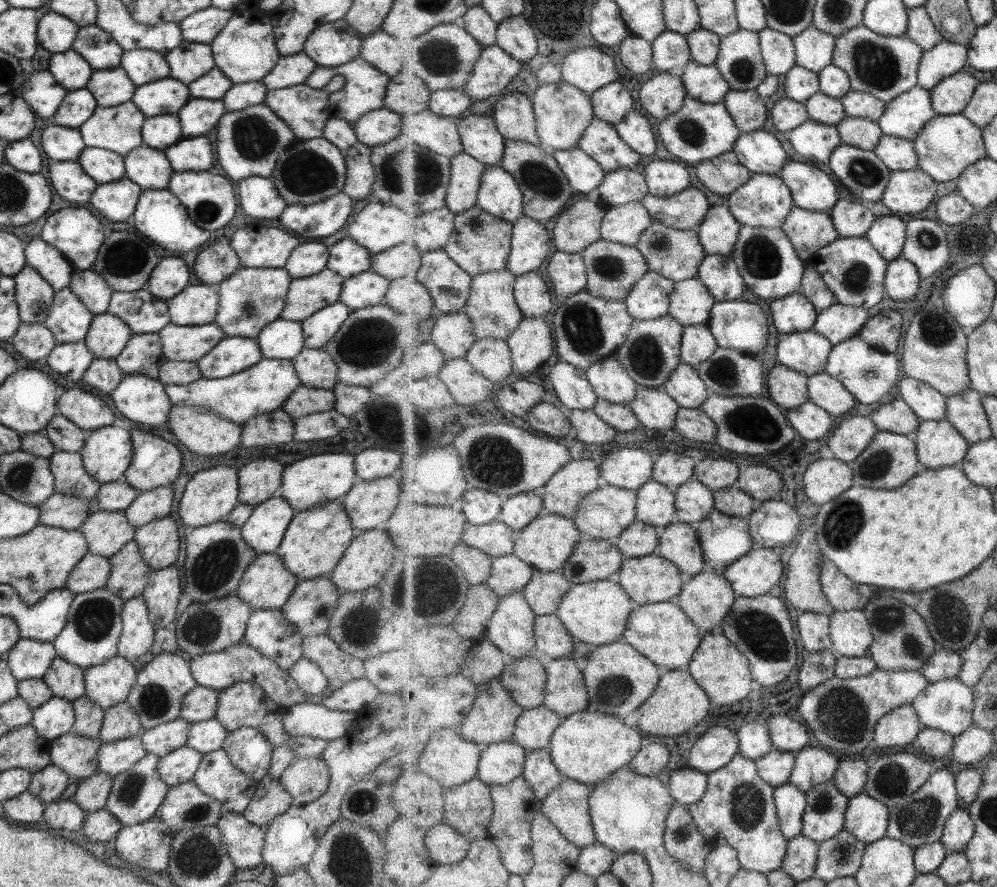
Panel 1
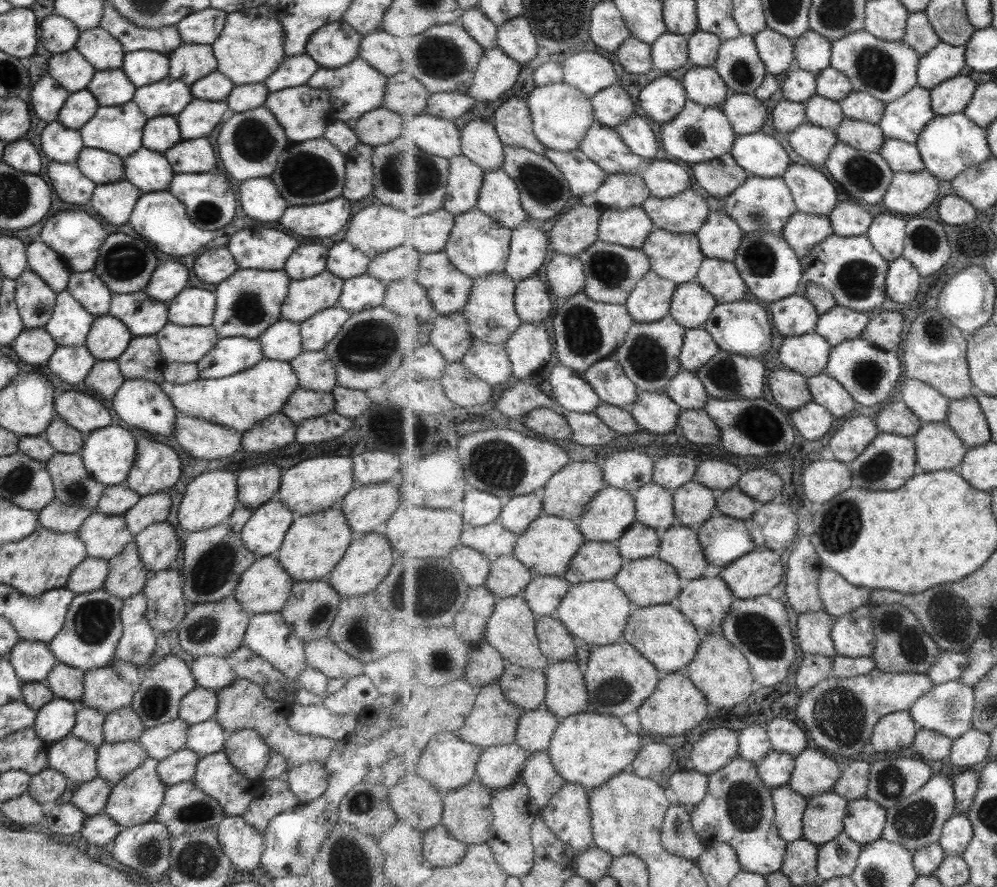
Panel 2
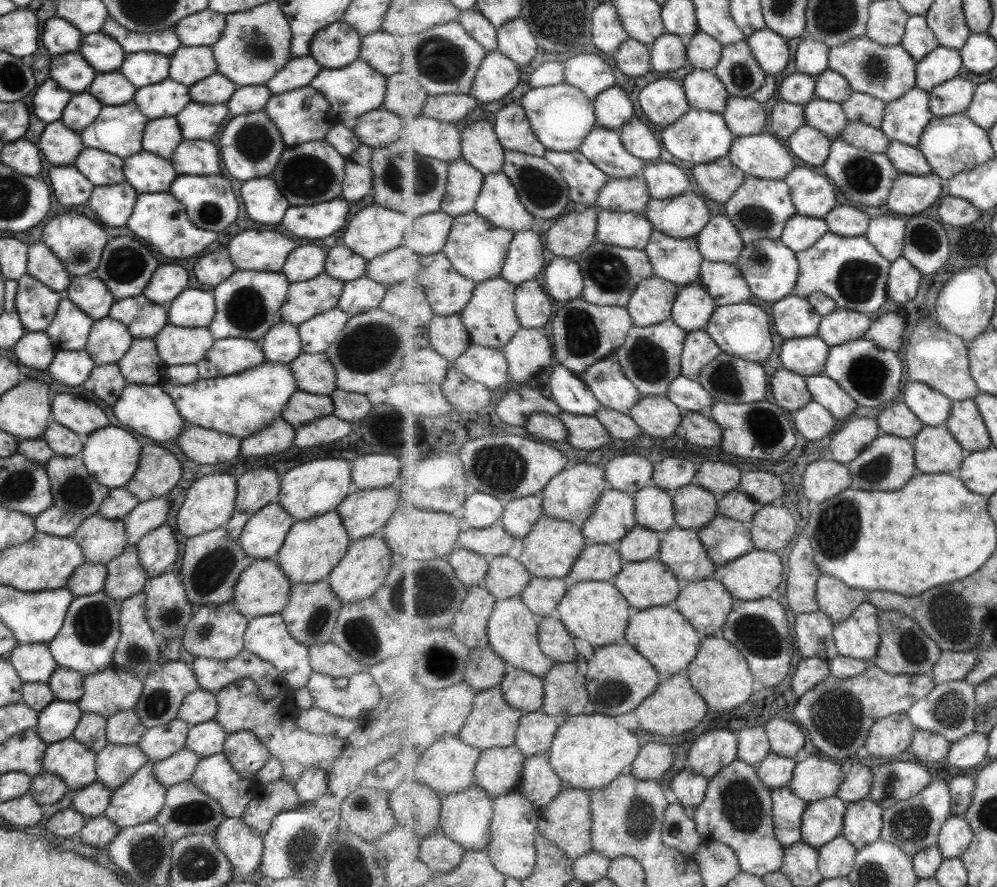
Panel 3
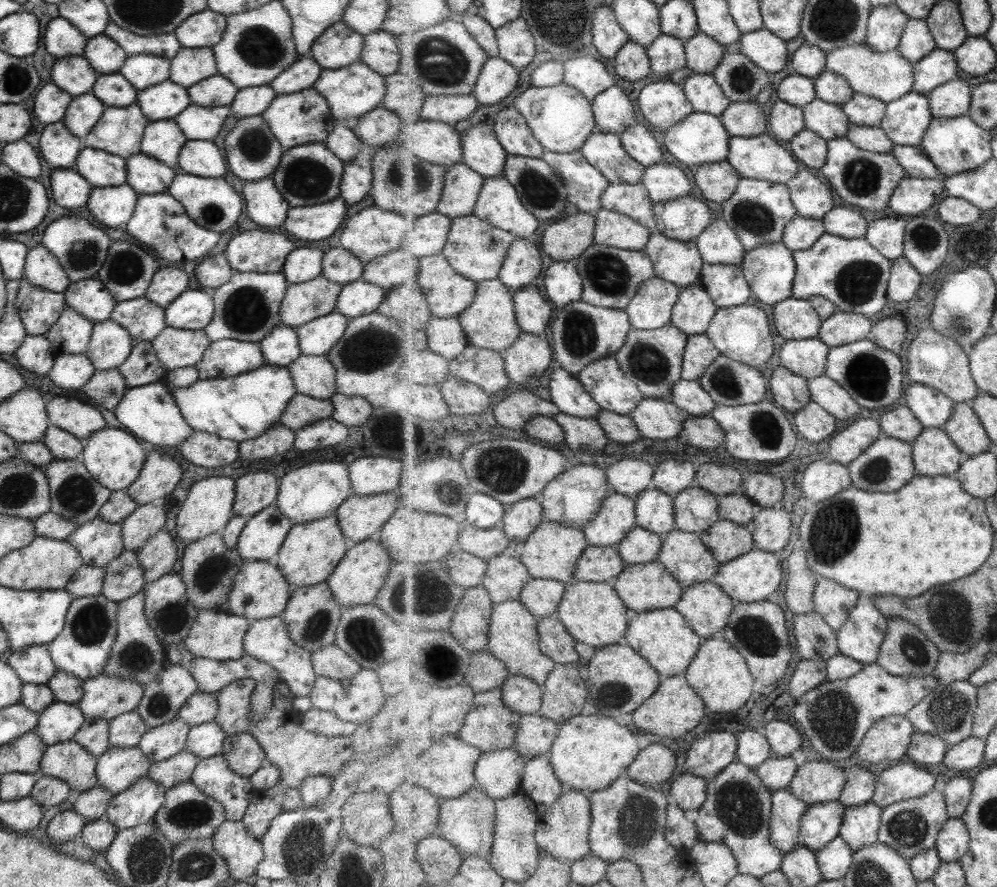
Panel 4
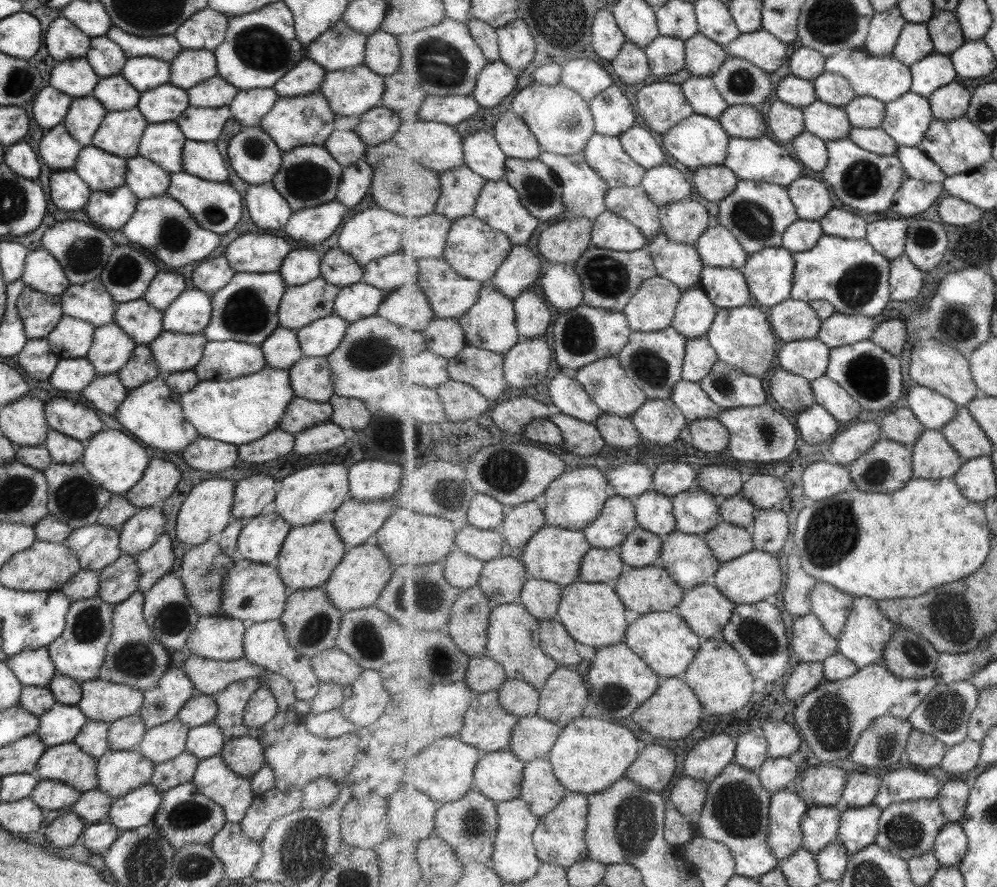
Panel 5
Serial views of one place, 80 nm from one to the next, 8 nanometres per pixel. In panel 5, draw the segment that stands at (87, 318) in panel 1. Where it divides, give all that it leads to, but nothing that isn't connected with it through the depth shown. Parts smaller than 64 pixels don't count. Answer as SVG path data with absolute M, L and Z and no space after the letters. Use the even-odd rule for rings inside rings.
M62 315L46 337L51 354L61 358L83 358L91 347L94 327L88 322Z

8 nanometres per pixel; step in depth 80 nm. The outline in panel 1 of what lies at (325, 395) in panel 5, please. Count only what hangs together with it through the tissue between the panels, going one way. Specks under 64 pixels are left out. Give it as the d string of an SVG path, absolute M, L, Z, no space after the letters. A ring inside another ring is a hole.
M303 348L290 361L303 386L332 390L337 382L335 363L323 348Z

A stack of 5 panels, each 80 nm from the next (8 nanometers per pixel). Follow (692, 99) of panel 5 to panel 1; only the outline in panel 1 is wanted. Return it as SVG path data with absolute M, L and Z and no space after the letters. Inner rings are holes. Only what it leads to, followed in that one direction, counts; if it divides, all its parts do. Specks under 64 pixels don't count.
M695 60L691 61L681 76L687 96L711 104L724 102L732 88L719 68L716 65L704 66Z

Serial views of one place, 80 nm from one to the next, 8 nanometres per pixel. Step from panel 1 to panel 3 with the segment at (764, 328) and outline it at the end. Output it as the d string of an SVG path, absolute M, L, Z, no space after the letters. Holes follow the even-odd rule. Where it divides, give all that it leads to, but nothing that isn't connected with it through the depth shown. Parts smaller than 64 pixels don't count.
M742 303L719 306L705 330L722 347L723 353L735 355L737 358L761 363L765 362L773 352L769 314L755 304Z

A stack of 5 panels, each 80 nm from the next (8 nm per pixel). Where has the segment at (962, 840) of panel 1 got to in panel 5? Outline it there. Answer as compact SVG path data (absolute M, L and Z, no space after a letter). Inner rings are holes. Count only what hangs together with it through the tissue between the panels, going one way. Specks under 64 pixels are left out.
M952 821L942 828L933 851L942 865L957 867L962 864L969 848L970 838L963 825L960 821Z

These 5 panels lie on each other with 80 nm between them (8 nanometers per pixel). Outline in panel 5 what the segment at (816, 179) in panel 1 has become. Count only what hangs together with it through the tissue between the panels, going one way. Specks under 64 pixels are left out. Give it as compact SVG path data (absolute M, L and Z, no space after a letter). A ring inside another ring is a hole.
M803 174L787 189L790 191L792 201L798 208L800 219L820 221L833 208L829 188L815 178L809 178Z

